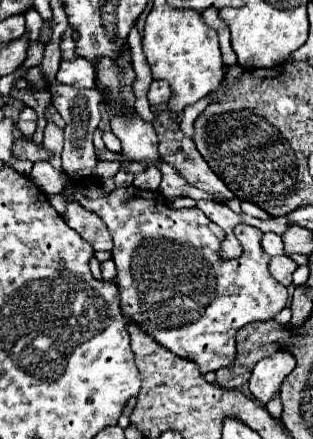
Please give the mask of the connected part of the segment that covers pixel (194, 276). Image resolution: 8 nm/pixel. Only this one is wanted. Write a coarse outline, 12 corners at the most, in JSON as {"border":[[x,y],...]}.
{"border":[[71,182],[115,244],[123,314],[203,374],[287,288],[261,230]]}

